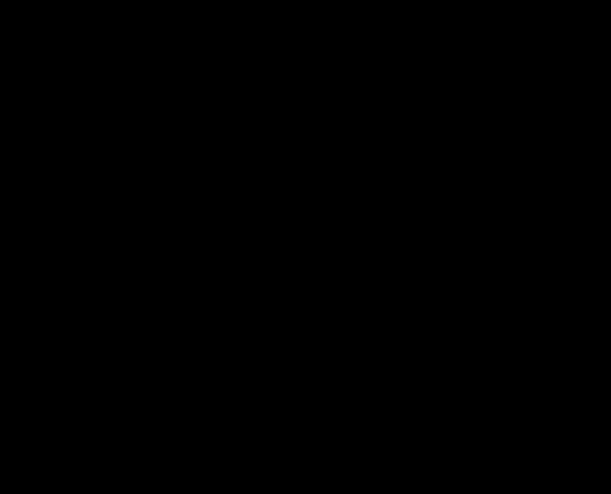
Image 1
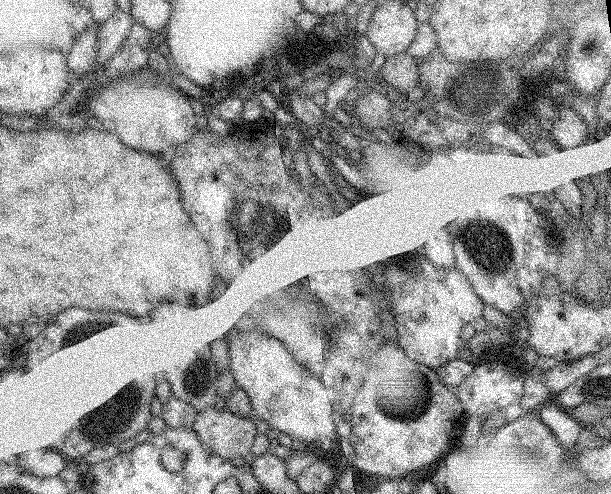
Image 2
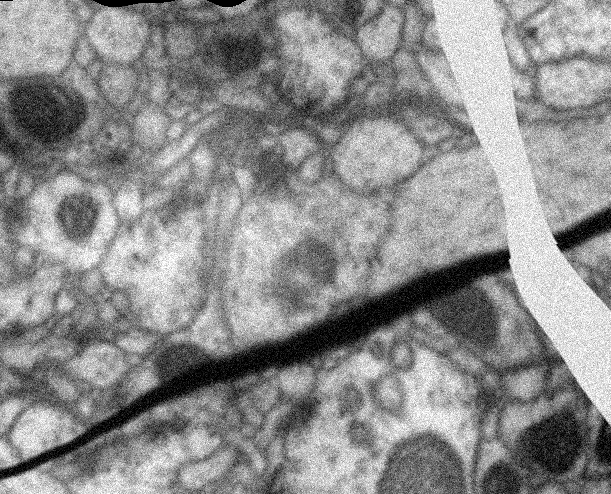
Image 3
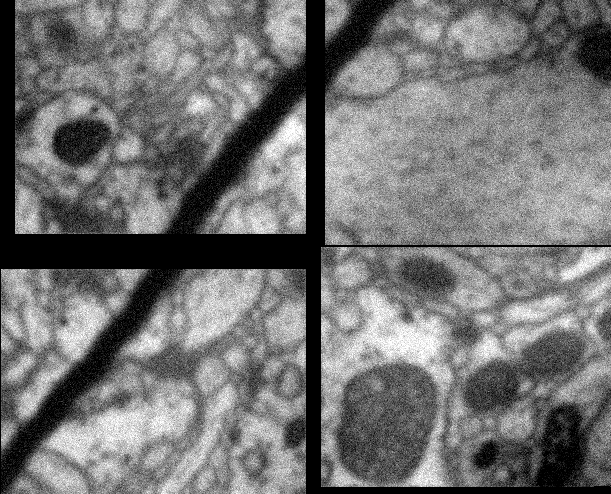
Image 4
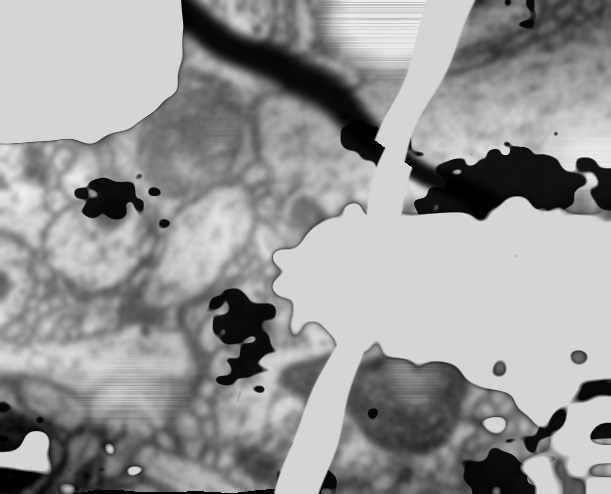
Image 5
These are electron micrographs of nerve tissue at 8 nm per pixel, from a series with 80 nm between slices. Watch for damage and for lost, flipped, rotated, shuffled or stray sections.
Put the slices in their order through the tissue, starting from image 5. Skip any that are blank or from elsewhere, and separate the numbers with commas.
5, 4, 2, 3

